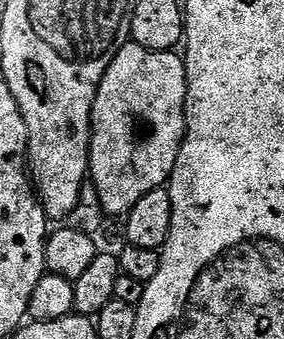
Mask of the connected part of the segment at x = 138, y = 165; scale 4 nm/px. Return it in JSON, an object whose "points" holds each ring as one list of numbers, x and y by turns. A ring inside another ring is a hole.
{"points":[[128,44,124,45,115,55,111,67,103,75,101,85,97,88,95,103,93,104,93,134,89,144,89,177,91,183,99,191,99,199,103,199,103,207,110,218,124,218,151,191,162,188,168,182,175,167,175,159,181,150,181,142,185,140,185,93,187,91,187,82,185,82,185,62,176,52,156,53,142,45]]}

